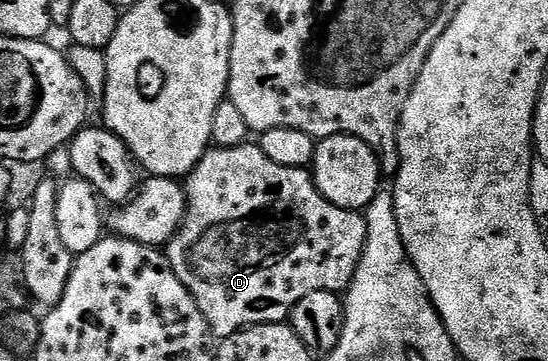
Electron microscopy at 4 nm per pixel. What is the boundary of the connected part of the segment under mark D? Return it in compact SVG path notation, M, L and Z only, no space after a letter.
M246 144L235 148L218 146L210 148L204 154L197 167L184 179L183 185L186 200L185 219L181 221L181 227L177 230L176 236L169 241L167 257L175 276L179 276L187 292L195 296L195 300L209 320L210 331L216 337L218 334L218 339L230 338L231 335L238 334L241 330L251 326L266 326L272 322L284 323L289 313L295 308L295 304L299 304L303 296L311 296L311 292L320 290L344 292L349 289L365 247L367 236L365 215L359 210L344 210L338 206L332 206L317 190L312 173L308 169L283 168L283 164L275 164L275 160L267 160L267 156L263 156L260 145L257 144Z

